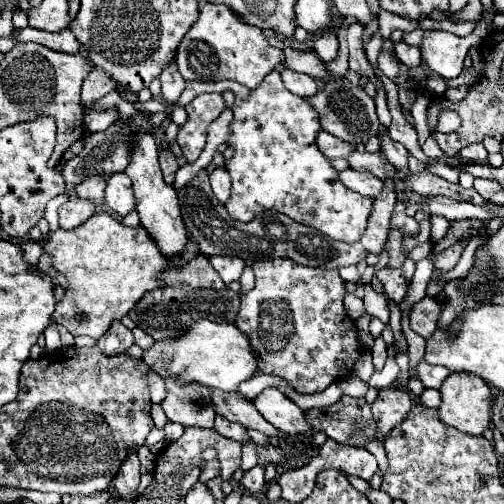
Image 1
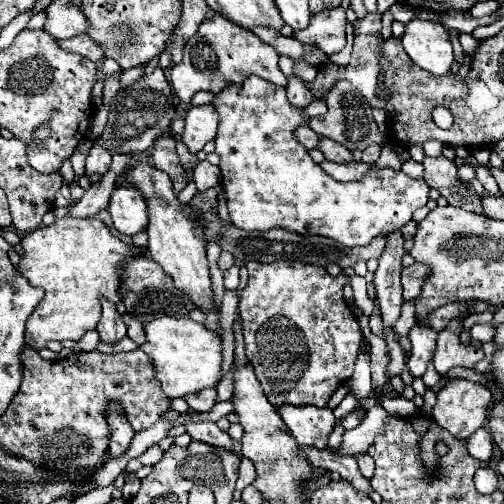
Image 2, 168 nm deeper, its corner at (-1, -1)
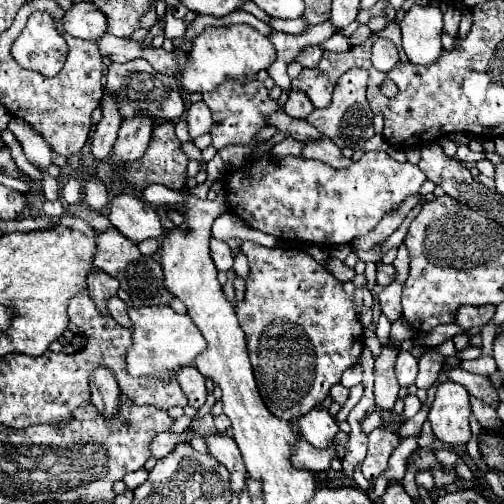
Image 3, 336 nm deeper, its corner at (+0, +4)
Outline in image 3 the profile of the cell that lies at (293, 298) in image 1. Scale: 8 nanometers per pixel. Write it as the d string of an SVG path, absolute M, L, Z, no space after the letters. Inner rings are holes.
M244 241L242 251L248 257L250 273L246 277L246 295L236 303L236 317L248 339L248 355L254 367L258 393L274 417L294 423L308 413L308 409L324 401L330 395L330 387L340 383L342 373L358 363L364 329L352 301L342 289L342 283L308 253L294 249L268 249L254 241Z

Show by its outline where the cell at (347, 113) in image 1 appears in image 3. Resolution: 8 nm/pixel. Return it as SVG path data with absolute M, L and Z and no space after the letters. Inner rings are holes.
M366 69L346 71L334 87L334 97L332 97L330 107L314 109L308 115L308 123L314 125L322 135L330 137L340 149L344 149L344 147L362 149L364 143L374 135L374 127L372 127L374 113L370 111L368 101L366 101L366 81L368 81L368 71Z

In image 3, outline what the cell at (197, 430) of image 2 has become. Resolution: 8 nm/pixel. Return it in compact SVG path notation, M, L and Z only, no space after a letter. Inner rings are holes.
M214 433L212 437L208 437L206 443L208 443L212 457L216 457L230 471L230 489L236 495L240 495L246 485L248 471L244 469L244 461L242 461L238 445L234 443L232 437L226 437L220 433Z

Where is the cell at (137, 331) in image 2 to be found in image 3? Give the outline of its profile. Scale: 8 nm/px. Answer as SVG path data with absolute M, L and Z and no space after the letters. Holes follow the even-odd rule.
M110 297L108 301L106 301L106 309L108 309L108 313L110 313L110 317L114 317L116 319L116 323L120 323L122 327L128 327L130 329L130 317L128 317L128 313L126 313L126 303L120 299L120 297Z

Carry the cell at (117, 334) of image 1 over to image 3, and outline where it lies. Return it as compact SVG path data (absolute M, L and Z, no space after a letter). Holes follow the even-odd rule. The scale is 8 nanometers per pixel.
M94 267L88 275L88 289L92 293L92 299L96 301L96 307L100 307L104 315L108 315L108 311L104 309L104 301L108 301L108 297L116 295L118 287L120 287L120 281L116 277L110 277L102 269Z

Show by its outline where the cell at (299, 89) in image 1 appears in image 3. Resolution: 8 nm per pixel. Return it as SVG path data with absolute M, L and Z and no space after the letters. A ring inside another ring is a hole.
M290 91L290 97L284 103L284 113L288 113L294 119L306 119L312 111L314 107L302 91Z

